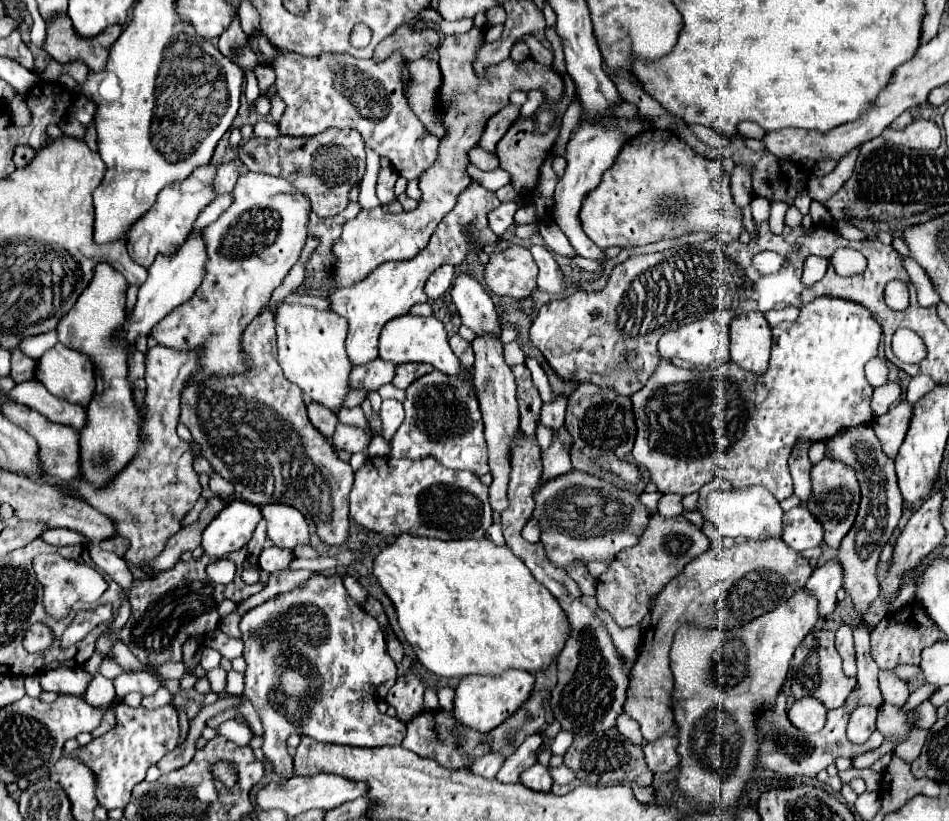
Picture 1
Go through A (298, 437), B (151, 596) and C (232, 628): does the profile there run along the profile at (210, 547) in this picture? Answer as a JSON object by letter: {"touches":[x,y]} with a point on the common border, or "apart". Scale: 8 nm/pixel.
{"A":{"touches":[252,502]},"B":{"touches":[236,550]},"C":"apart"}

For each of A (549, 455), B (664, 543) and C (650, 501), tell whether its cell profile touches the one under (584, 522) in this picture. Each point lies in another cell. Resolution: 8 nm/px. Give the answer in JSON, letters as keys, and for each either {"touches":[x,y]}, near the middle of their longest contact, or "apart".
{"A":{"touches":[558,476]},"B":{"touches":[637,538]},"C":{"touches":[643,505]}}

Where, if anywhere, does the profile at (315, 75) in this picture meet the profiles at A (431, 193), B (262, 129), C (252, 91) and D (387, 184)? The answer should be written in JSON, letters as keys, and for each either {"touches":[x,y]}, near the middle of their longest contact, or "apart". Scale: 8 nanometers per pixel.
{"A":{"touches":[433,161]},"B":{"touches":[279,129]},"C":"apart","D":{"touches":[394,169]}}

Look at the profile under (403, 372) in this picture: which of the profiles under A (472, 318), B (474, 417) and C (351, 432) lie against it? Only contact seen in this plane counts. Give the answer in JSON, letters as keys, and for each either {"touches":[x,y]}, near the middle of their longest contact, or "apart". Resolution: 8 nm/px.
{"A":"apart","B":{"touches":[418,377]},"C":"apart"}

